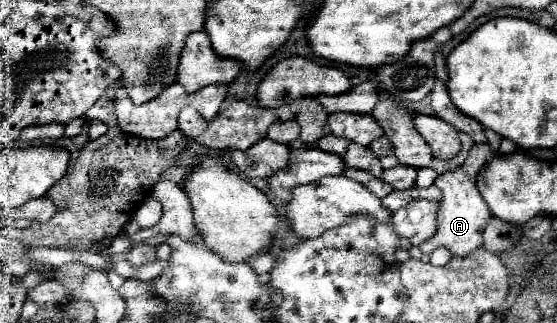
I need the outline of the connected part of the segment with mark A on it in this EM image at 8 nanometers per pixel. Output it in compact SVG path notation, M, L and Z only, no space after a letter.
M478 143L470 149L466 161L462 167L456 167L448 173L442 173L436 177L434 185L442 191L442 199L440 209L438 209L438 231L432 239L428 239L426 243L420 245L422 253L432 253L436 247L444 245L450 249L452 255L468 255L470 251L478 249L482 245L482 225L492 217L488 205L484 203L484 199L480 197L478 189L476 189L476 173L482 169L482 165L492 157L492 149L488 143Z

